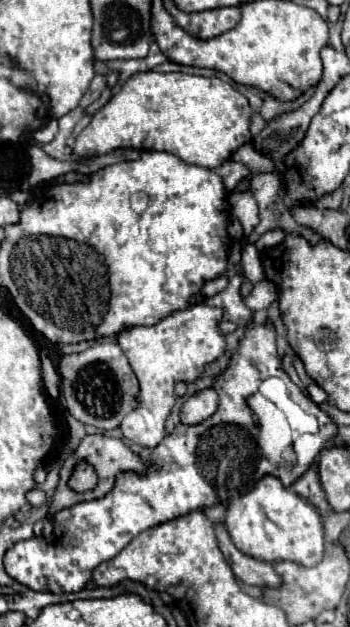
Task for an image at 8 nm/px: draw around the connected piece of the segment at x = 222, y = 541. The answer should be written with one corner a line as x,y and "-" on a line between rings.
215,526
215,534
217,534
219,548
221,548
225,560
229,562
229,566
233,566
233,572
239,580
243,580
245,584
251,584
251,586
261,586
261,588
279,588
283,584
281,576
275,572
275,568
271,564
255,560
243,552
239,552
223,526

